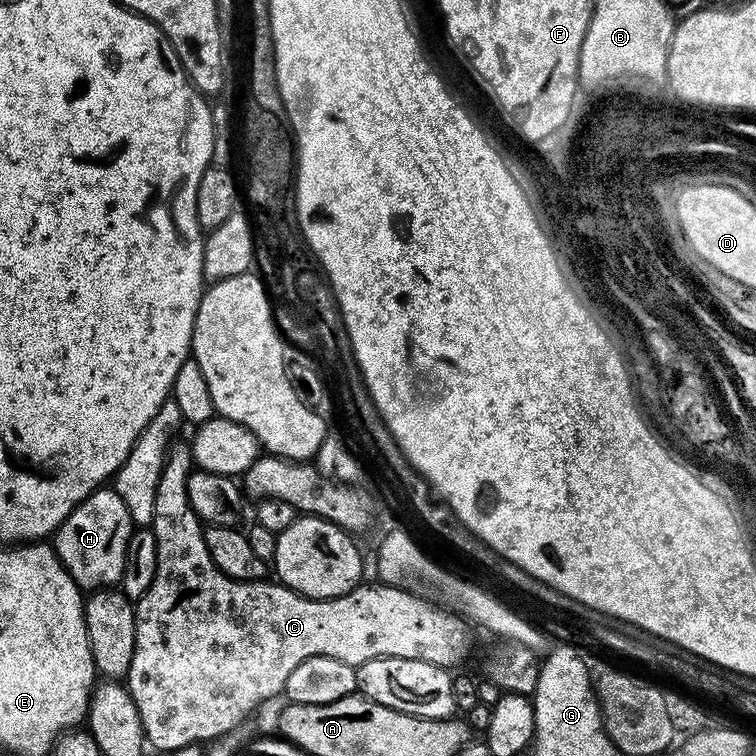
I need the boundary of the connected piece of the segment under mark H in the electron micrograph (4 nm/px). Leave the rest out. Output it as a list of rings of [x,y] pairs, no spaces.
[[[101,486],[76,505],[54,533],[56,557],[82,590],[108,590],[119,585],[126,562],[126,546],[134,531],[126,502],[115,487]]]

